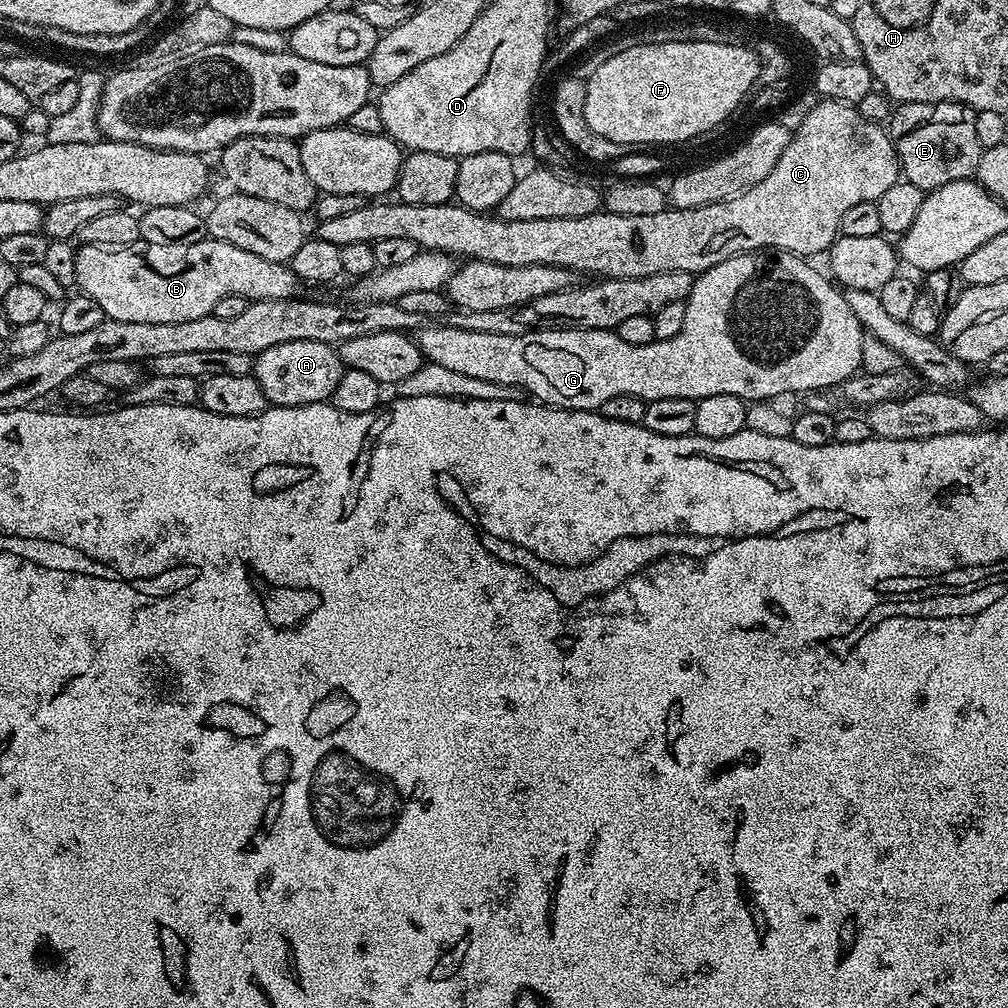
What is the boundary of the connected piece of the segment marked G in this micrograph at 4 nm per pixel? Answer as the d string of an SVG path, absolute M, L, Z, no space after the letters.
M759 248L756 252L740 252L737 256L727 256L722 262L710 266L693 279L692 289L686 301L686 322L674 338L652 340L642 346L630 346L630 342L622 342L615 330L570 330L569 328L541 328L526 334L511 336L510 334L482 334L480 330L462 330L455 328L451 322L432 322L429 328L419 329L418 343L420 355L427 363L443 366L455 373L466 374L467 377L478 378L486 383L516 387L528 392L533 401L554 408L573 408L579 412L595 412L602 402L619 396L636 396L645 402L658 398L686 398L698 401L710 398L710 394L738 394L738 398L749 402L768 402L772 396L784 396L787 392L807 394L817 390L827 390L857 375L862 368L862 346L866 339L864 327L854 318L854 310L848 308L844 292L827 275L815 272L809 261L793 252L781 252L775 248Z

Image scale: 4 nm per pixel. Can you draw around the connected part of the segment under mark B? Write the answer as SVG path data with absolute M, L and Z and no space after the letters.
M205 238L190 246L154 246L153 244L131 244L107 248L93 244L80 244L76 248L76 283L85 296L94 298L102 306L105 317L118 322L186 322L190 318L212 315L218 298L241 296L253 300L291 300L301 291L300 279L292 273L288 264L270 262L242 250L242 246L230 246Z

